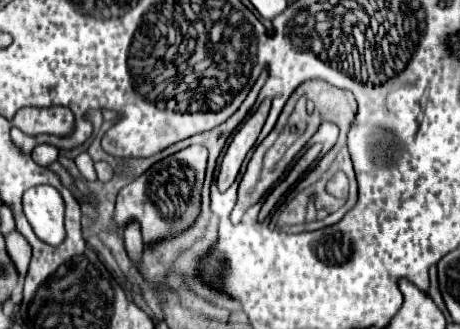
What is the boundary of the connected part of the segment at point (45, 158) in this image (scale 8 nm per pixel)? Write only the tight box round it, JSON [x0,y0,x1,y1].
[33,145,59,167]

